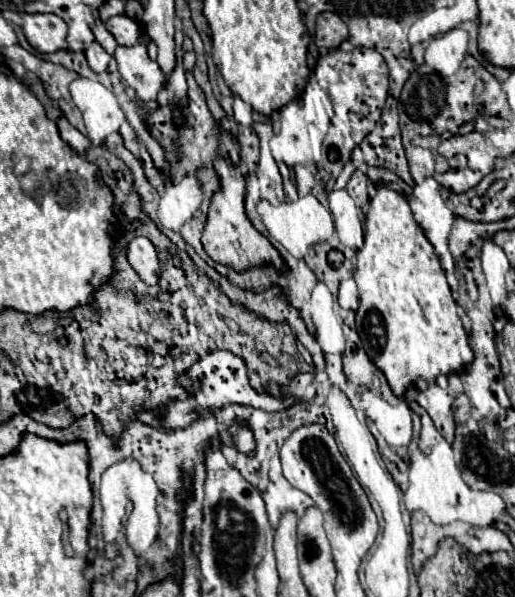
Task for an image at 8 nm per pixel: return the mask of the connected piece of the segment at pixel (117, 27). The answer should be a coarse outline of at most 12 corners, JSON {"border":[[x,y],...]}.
{"border":[[112,16],[106,30],[122,46],[138,42],[140,36],[140,26],[128,16]]}

